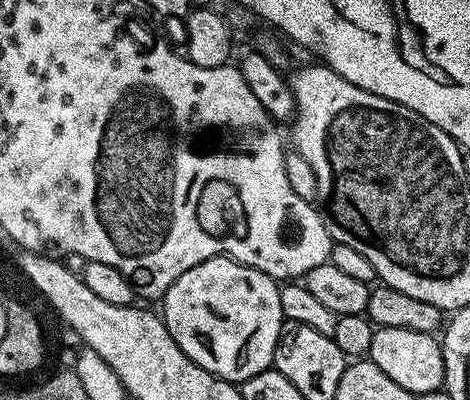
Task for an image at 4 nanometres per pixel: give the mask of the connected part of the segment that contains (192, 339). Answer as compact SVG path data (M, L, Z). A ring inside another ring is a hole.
M211 257L198 267L190 267L164 292L162 298L164 326L170 331L174 343L190 360L224 381L239 383L258 375L273 364L276 345L286 324L280 302L280 285L262 271L233 261L231 257Z

